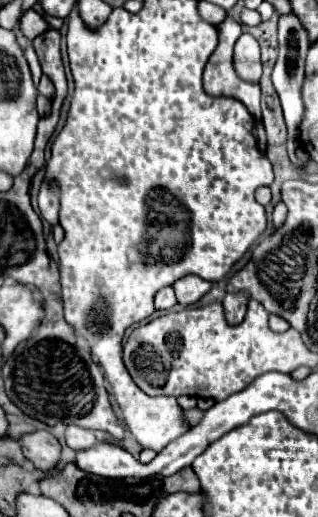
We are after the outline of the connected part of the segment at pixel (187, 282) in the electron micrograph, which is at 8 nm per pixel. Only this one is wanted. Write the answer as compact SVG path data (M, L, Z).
M186 275L182 279L178 279L174 285L174 291L176 291L176 297L178 297L178 303L182 305L192 305L196 301L200 301L208 289L212 287L210 281L198 277L198 275Z

